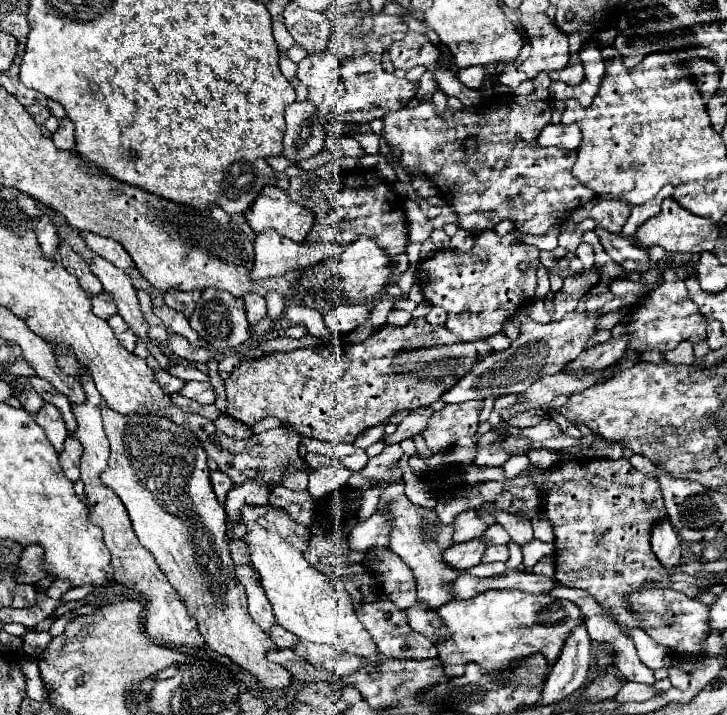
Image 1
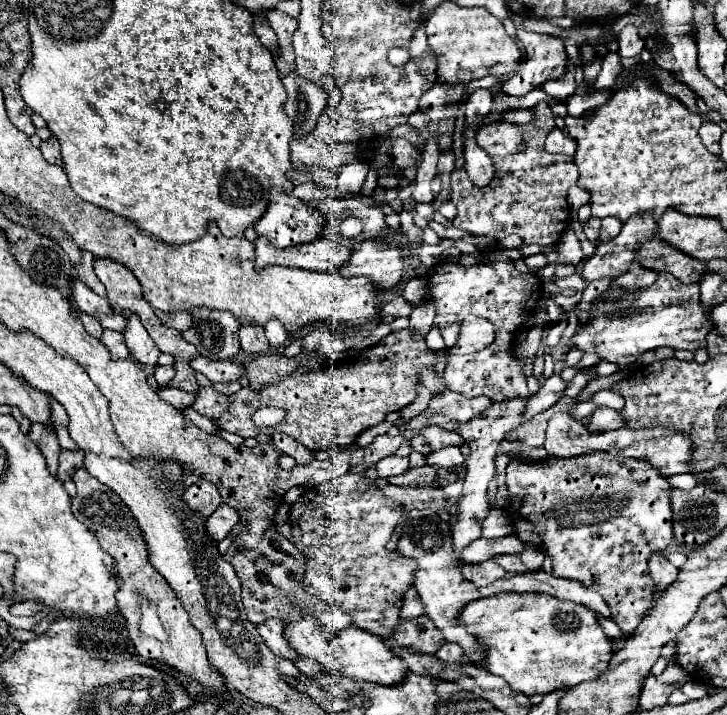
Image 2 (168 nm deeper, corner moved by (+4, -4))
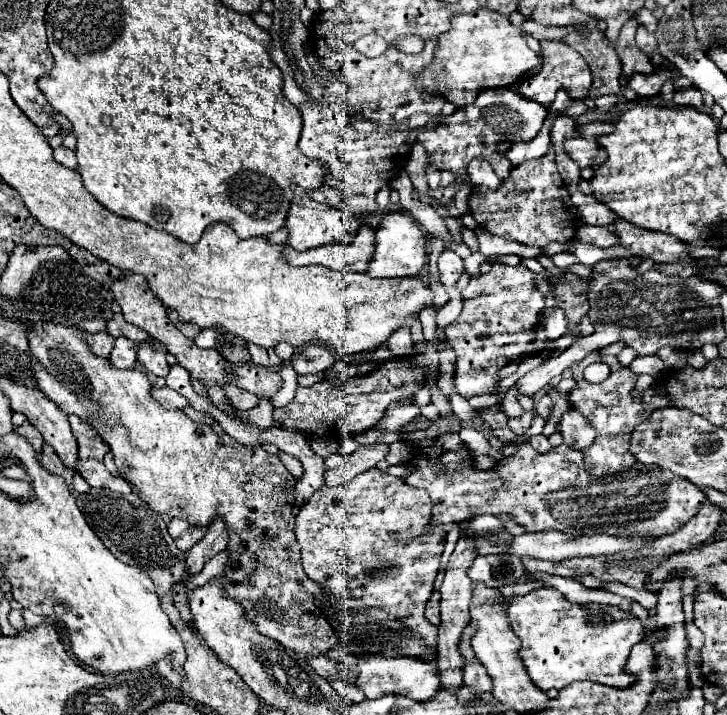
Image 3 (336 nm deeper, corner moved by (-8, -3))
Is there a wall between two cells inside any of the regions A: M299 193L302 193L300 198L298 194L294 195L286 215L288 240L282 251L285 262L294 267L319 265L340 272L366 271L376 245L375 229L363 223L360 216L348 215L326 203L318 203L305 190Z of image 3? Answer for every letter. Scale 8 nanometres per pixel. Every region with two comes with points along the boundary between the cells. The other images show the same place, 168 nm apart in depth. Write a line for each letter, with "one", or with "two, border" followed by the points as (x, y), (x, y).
A: two, border (362, 222), (355, 231), (350, 243), (326, 243), (302, 250), (295, 249), (286, 244)

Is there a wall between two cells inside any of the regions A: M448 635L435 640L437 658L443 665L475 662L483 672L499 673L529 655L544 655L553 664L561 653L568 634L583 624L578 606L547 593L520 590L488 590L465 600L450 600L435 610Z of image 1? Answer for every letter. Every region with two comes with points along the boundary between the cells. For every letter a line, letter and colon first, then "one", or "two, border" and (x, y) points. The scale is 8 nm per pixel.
A: one

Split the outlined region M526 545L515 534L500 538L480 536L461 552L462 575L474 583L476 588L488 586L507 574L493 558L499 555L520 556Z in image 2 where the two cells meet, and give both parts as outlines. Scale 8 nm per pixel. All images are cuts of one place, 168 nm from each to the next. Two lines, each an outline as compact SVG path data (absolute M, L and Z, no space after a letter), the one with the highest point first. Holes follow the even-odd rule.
M517 535L500 538L484 538L480 536L461 552L463 564L480 564L493 560L499 555L518 555L526 549L526 545Z
M494 560L480 564L461 564L460 569L462 575L474 583L476 588L488 586L488 584L496 582L507 574L507 571Z

